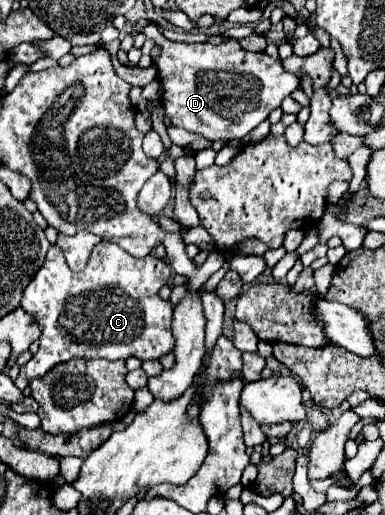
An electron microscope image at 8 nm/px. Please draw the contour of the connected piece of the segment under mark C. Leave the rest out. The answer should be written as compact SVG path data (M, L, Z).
M98 243L84 267L84 271L70 271L64 255L60 251L60 247L52 245L48 249L46 261L44 265L38 269L38 273L34 275L34 279L28 283L28 287L24 289L22 295L22 307L32 313L42 329L40 335L40 347L38 353L20 367L20 373L16 377L18 387L22 389L24 395L30 395L28 389L28 381L40 375L46 375L54 365L66 361L66 359L74 359L74 357L82 357L82 359L110 359L110 361L118 361L118 359L128 359L128 357L138 357L142 361L148 359L160 359L162 355L172 353L174 349L174 335L170 329L172 323L172 303L160 299L158 291L162 285L168 283L170 279L170 267L166 261L154 257L154 255L146 255L146 257L132 257L130 253L126 253L124 249L120 249L116 243Z

